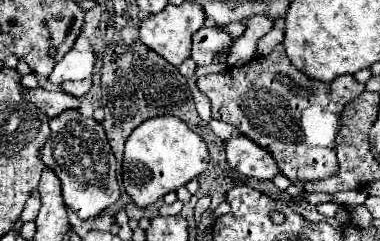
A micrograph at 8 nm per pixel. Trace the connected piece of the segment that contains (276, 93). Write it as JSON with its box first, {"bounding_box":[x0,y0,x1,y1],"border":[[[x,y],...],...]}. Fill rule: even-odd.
{"bounding_box":[196,45,364,183],"border":[[[276,45],[270,55],[254,57],[244,67],[232,67],[218,75],[198,77],[196,85],[210,99],[212,117],[238,127],[242,131],[242,135],[246,135],[260,147],[272,151],[276,163],[280,163],[280,169],[288,179],[302,181],[302,183],[324,181],[324,179],[336,175],[340,169],[338,159],[336,159],[336,149],[334,149],[334,145],[318,147],[318,145],[306,143],[306,137],[304,137],[304,131],[300,125],[302,113],[308,105],[322,105],[324,111],[340,113],[348,101],[356,99],[364,91],[364,85],[358,83],[352,75],[340,75],[340,79],[334,79],[332,83],[310,79],[304,73],[300,73],[286,57],[288,55],[286,55],[284,47]],[[276,73],[284,73],[290,79],[298,81],[300,85],[304,85],[316,93],[310,95],[312,99],[298,97],[298,95],[286,91],[286,87],[282,83],[274,81]]]}

